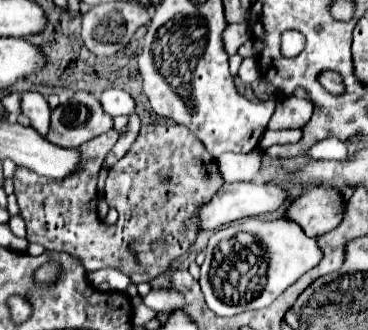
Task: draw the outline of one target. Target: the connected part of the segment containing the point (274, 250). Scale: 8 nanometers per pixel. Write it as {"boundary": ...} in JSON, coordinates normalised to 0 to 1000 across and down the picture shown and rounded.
{"boundary":[[[677,658],[677,664],[660,664],[655,682],[644,682],[644,694],[677,694],[677,706],[688,706],[698,730],[720,730],[720,755],[731,755],[731,864],[720,864],[720,888],[709,888],[698,912],[677,912],[677,924],[666,924],[666,942],[731,930],[753,894],[764,894],[780,870],[791,870],[818,833],[861,809],[867,791],[878,785],[878,761],[861,742],[861,718],[834,718],[818,682],[807,682],[791,664],[709,670],[698,658]]]}

